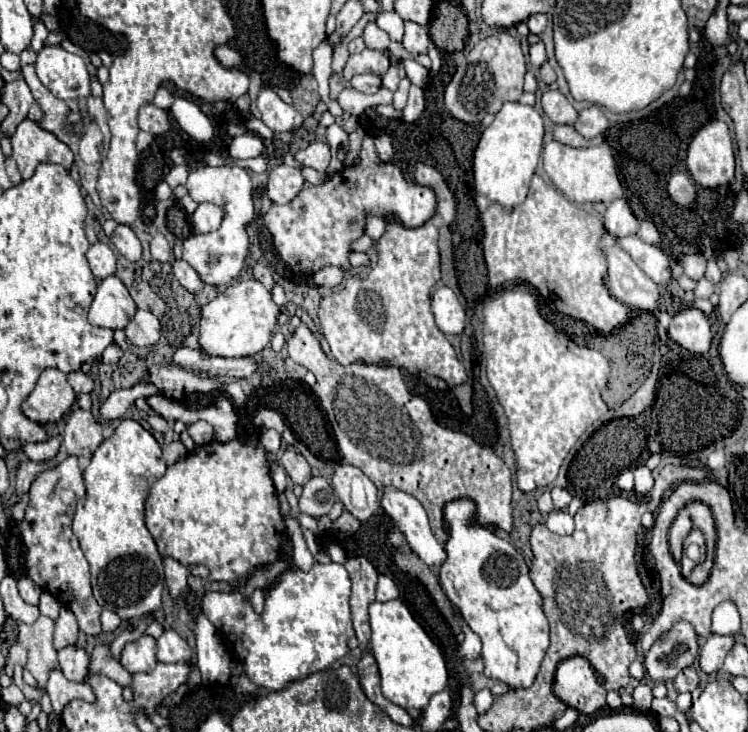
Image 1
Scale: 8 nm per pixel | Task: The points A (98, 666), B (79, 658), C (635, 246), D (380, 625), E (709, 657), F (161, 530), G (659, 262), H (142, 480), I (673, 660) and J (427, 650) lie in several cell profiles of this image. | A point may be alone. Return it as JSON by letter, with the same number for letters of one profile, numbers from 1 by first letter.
{"A":1,"B":2,"C":3,"D":4,"E":5,"F":6,"G":3,"H":7,"I":8,"J":4}

